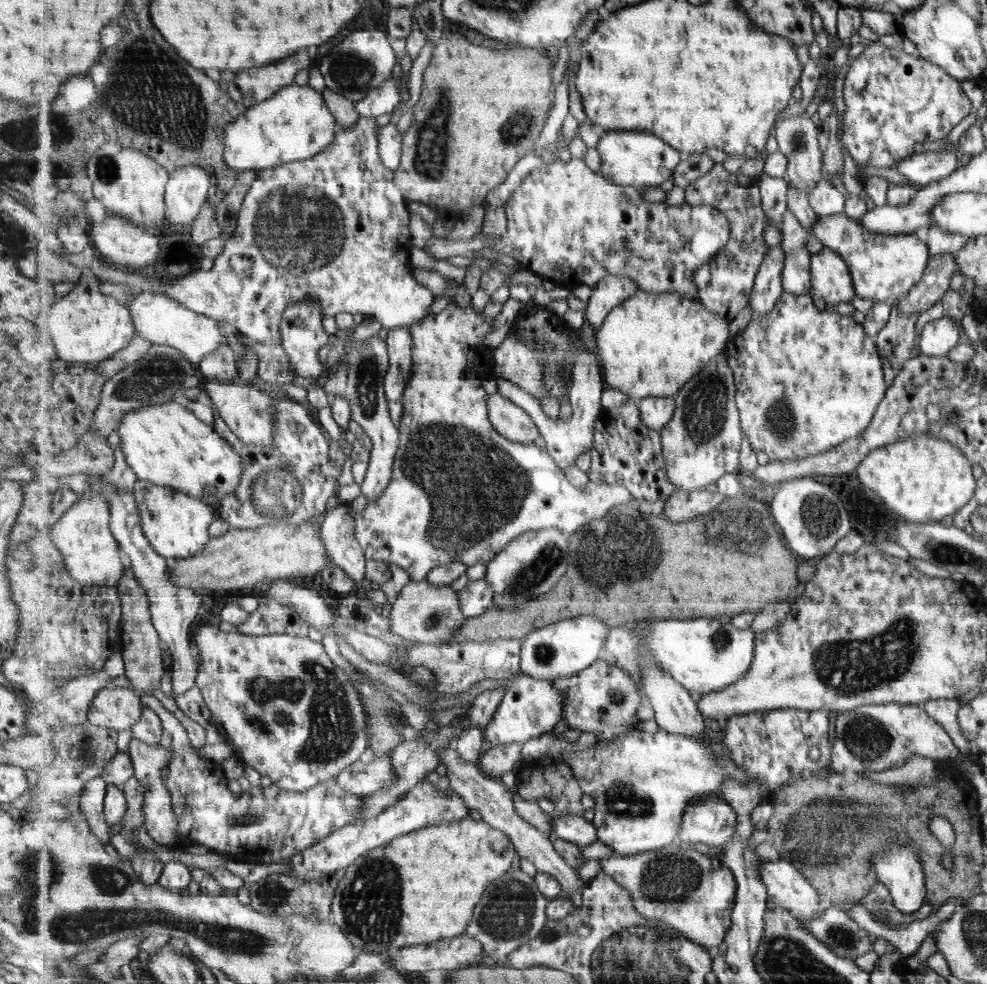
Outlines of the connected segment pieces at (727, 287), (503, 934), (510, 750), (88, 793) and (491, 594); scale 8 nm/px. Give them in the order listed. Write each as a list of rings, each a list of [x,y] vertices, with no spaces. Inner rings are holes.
[[[722,162],[714,163],[708,173],[698,177],[685,188],[685,201],[691,206],[711,205],[723,211],[730,222],[730,239],[715,260],[699,267],[693,278],[699,286],[700,301],[715,314],[729,322],[750,304],[756,277],[767,251],[771,248],[765,239],[765,230],[771,226],[769,215],[763,209],[759,188],[761,177],[747,176],[739,171],[729,172]]]
[[[511,868],[487,887],[465,933],[479,940],[485,954],[492,956],[494,962],[506,962],[507,955],[540,936],[548,920],[548,902],[549,899],[539,890],[535,877]]]
[[[511,743],[492,746],[482,756],[479,767],[485,775],[499,778],[511,772],[519,761],[523,761],[523,743]]]
[[[97,776],[86,783],[79,804],[82,814],[86,816],[94,833],[110,849],[109,825],[104,814],[104,801],[108,784],[101,776]]]
[[[484,577],[468,582],[465,588],[459,591],[459,600],[462,614],[466,618],[479,617],[494,605],[495,590]]]

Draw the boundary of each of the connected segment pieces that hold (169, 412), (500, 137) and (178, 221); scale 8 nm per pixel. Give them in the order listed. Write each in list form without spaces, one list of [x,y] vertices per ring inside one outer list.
[[[179,397],[127,413],[117,432],[125,461],[138,479],[185,491],[214,507],[239,488],[241,454]]]
[[[461,34],[439,44],[425,72],[423,96],[412,108],[413,119],[404,134],[401,164],[394,171],[395,184],[403,190],[405,198],[433,209],[439,206],[466,209],[485,204],[487,194],[505,182],[509,170],[533,150],[535,140],[543,132],[545,114],[551,110],[551,70],[553,62],[535,48],[493,50],[475,46]]]
[[[185,166],[170,173],[166,186],[166,219],[170,230],[187,230],[208,202],[211,179],[200,166]]]

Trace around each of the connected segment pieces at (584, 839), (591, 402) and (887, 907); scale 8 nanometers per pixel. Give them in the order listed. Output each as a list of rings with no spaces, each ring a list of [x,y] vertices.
[[[557,815],[552,823],[553,838],[562,839],[582,847],[598,841],[597,828],[594,822],[586,822],[583,816]]]
[[[587,326],[579,330],[573,330],[573,332],[575,332],[574,338],[578,339],[578,350],[576,350],[576,358],[574,359],[573,382],[569,393],[573,413],[568,420],[559,419],[557,422],[551,423],[550,418],[543,415],[542,406],[535,397],[523,391],[523,388],[514,384],[515,382],[505,380],[501,376],[495,376],[498,393],[509,398],[514,404],[521,406],[532,416],[535,424],[543,433],[550,455],[563,471],[565,468],[575,466],[575,459],[579,454],[586,452],[592,454],[593,441],[595,441],[595,423],[601,414],[601,394],[603,394],[603,390],[607,389],[603,376],[604,369],[600,363],[598,349],[594,345],[592,332]]]
[[[880,882],[877,886],[874,886],[870,893],[867,893],[867,896],[863,897],[861,904],[879,922],[883,922],[887,926],[903,926],[903,924],[909,924],[909,922],[915,922],[915,920],[923,920],[923,918],[934,912],[931,904],[928,904],[925,900],[921,908],[914,913],[903,914],[892,902],[887,888]]]

